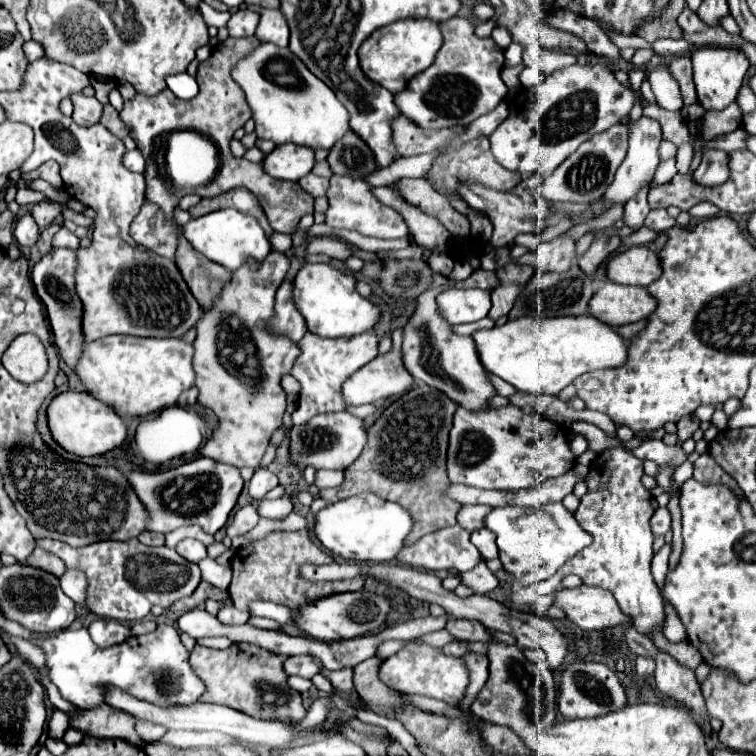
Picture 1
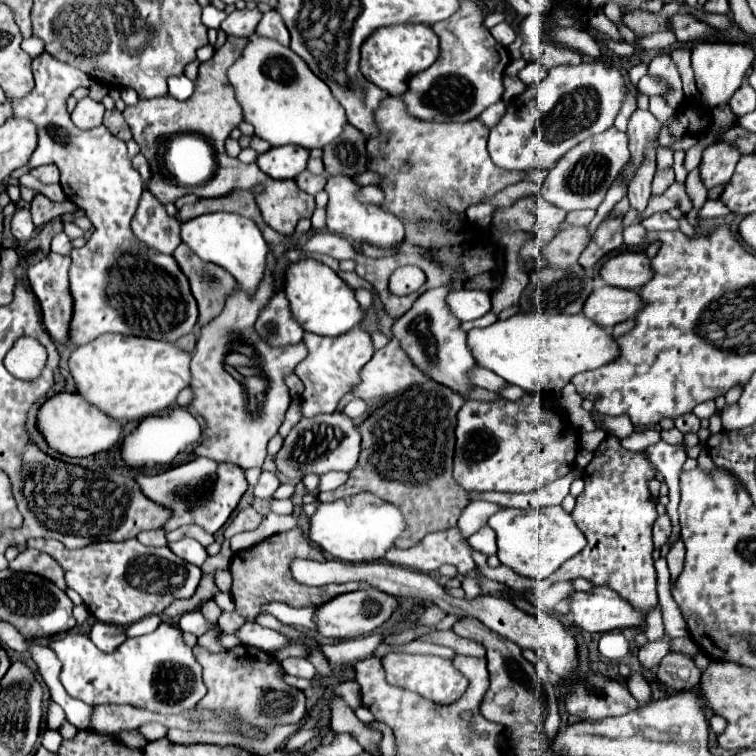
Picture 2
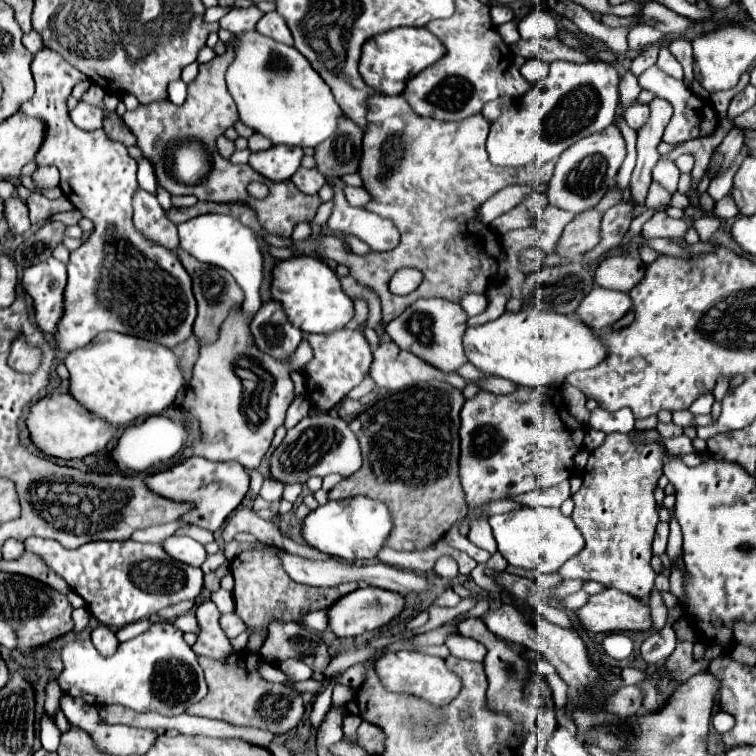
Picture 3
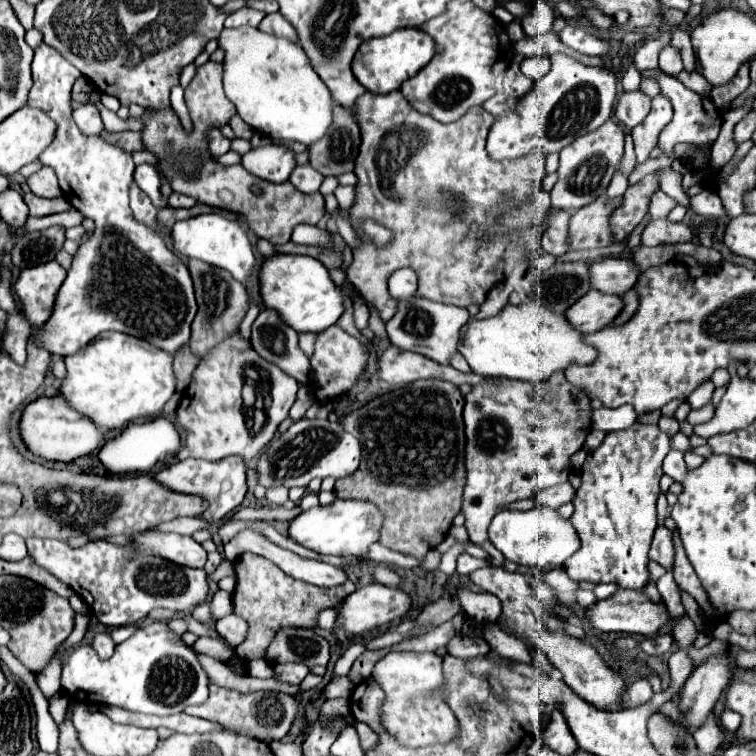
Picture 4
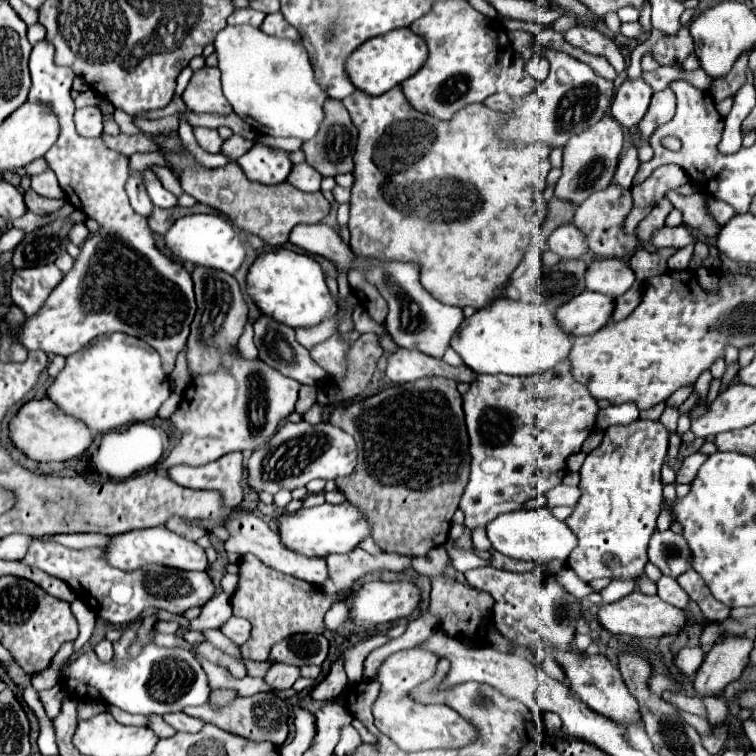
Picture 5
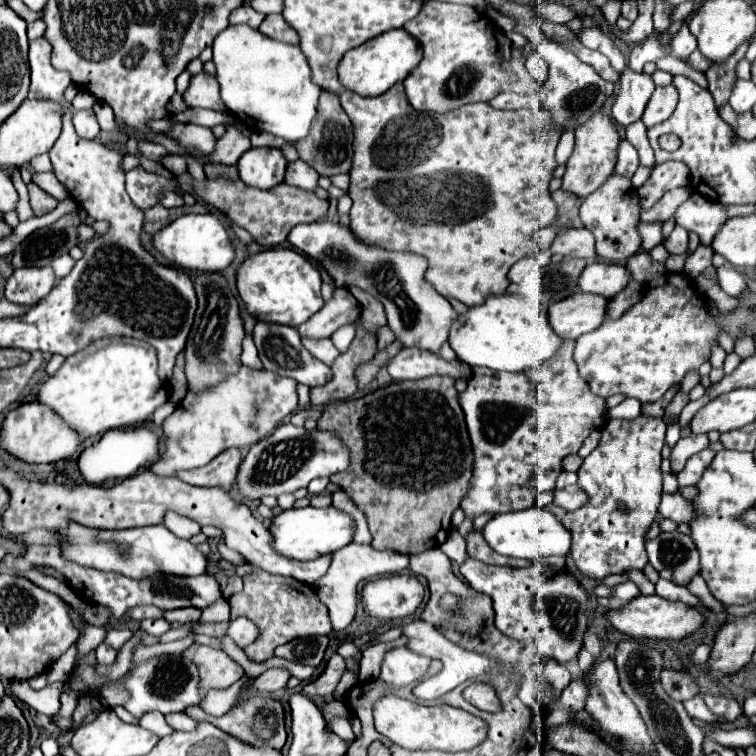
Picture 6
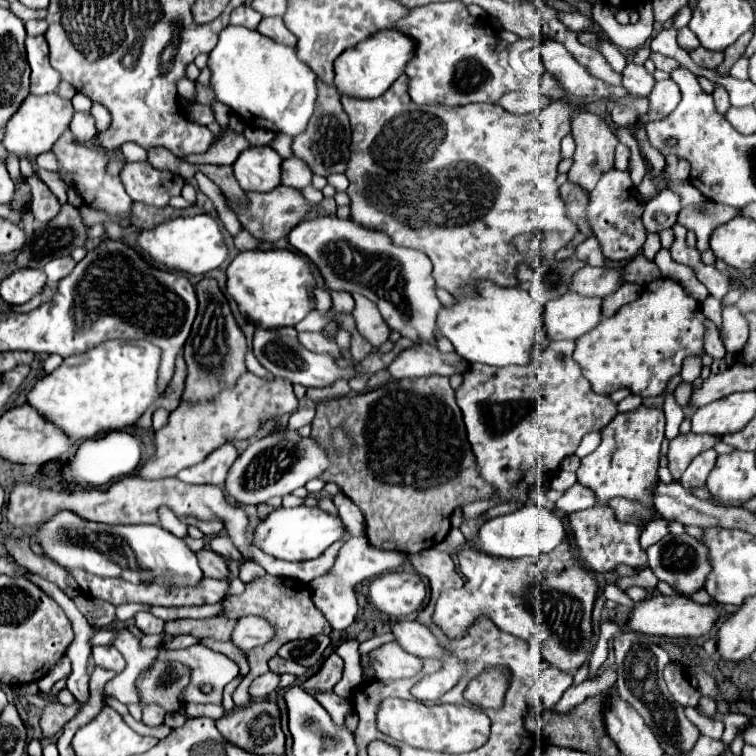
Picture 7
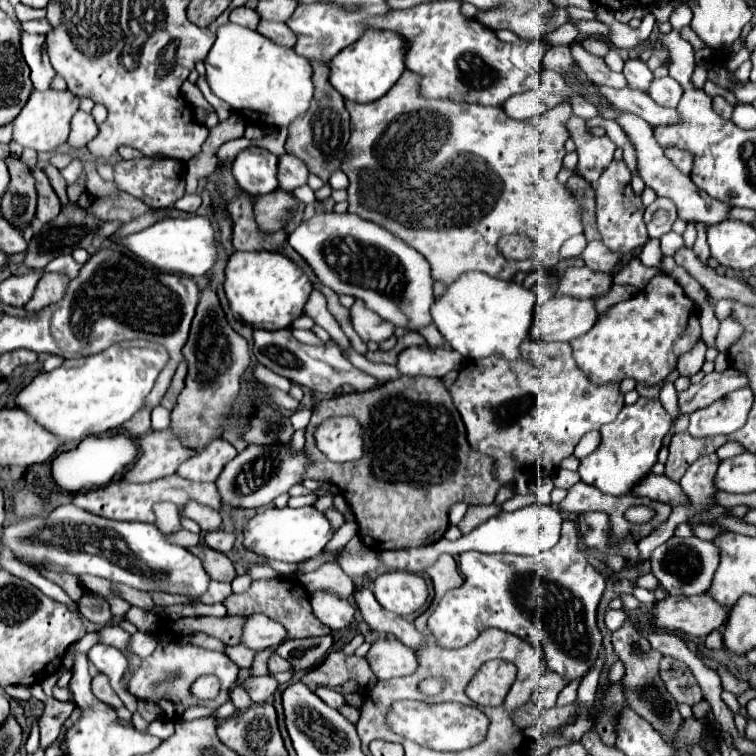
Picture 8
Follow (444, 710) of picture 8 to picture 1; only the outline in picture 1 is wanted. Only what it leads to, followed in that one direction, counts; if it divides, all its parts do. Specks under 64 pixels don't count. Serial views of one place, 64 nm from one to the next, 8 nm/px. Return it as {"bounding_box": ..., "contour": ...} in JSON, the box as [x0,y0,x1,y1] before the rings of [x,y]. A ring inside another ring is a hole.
{"bounding_box":[378,642,468,706],"contour":[[[406,642],[402,650],[386,658],[378,672],[380,680],[402,694],[422,694],[436,700],[444,700],[450,706],[458,706],[466,696],[468,670],[464,670],[464,660],[446,656],[440,648],[424,642]]]}

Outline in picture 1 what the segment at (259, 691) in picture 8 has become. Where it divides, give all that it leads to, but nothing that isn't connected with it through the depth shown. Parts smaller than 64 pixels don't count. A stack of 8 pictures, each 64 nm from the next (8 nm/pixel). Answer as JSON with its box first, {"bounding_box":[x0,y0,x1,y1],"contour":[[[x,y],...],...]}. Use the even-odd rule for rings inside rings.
{"bounding_box":[284,656,320,678],"contour":[[[290,656],[284,662],[284,672],[288,676],[302,676],[302,678],[312,678],[314,674],[320,672],[320,664],[312,660],[312,656]]]}

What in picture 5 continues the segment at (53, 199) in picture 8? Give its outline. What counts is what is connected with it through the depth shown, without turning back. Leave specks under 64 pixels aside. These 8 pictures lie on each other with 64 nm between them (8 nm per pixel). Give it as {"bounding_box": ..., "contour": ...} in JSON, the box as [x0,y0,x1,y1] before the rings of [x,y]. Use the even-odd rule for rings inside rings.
{"bounding_box":[24,188,64,216],"contour":[[[32,188],[26,190],[24,202],[26,202],[26,206],[28,206],[30,212],[42,214],[42,216],[44,216],[44,214],[52,214],[52,212],[56,212],[56,210],[60,210],[60,208],[64,206],[64,200],[50,200],[50,198],[38,196]]]}

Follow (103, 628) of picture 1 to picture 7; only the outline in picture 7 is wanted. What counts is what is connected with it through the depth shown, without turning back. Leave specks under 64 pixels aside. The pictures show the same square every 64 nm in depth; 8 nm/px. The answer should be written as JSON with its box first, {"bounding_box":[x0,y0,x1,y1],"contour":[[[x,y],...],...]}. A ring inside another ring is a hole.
{"bounding_box":[92,646,126,672],"contour":[[[94,646],[92,648],[92,658],[98,666],[106,668],[106,670],[116,670],[122,672],[126,662],[122,658],[122,654],[114,648],[114,646]]]}

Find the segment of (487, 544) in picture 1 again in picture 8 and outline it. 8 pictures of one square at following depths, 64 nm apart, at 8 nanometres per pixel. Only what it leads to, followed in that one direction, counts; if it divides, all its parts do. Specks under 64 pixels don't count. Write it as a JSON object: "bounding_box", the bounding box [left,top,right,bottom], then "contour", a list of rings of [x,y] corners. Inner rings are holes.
{"bounding_box":[450,340,624,484],"contour":[[[526,340],[526,342],[520,346],[520,353],[522,354],[522,358],[516,360],[516,362],[506,362],[506,360],[500,360],[500,358],[488,358],[488,360],[484,358],[484,360],[470,360],[470,362],[466,362],[466,366],[464,366],[464,368],[460,370],[460,374],[458,374],[458,380],[456,380],[454,386],[450,388],[454,406],[458,408],[458,412],[462,414],[462,420],[464,420],[464,424],[466,424],[466,434],[468,434],[470,446],[472,446],[474,450],[478,450],[478,452],[482,452],[482,454],[486,454],[486,456],[492,458],[492,462],[494,462],[494,476],[496,476],[496,480],[498,480],[500,484],[514,484],[516,472],[520,470],[520,466],[536,466],[536,468],[538,468],[536,474],[546,472],[546,474],[550,476],[550,474],[560,466],[560,462],[562,462],[564,458],[572,456],[572,452],[574,452],[578,440],[580,440],[586,432],[590,432],[590,430],[600,430],[604,424],[616,420],[620,408],[624,406],[624,398],[622,398],[622,394],[618,392],[618,386],[616,386],[616,384],[596,386],[596,384],[592,384],[592,382],[584,376],[584,372],[580,372],[580,368],[576,368],[576,362],[572,360],[572,346],[570,346],[568,342],[550,342],[550,344],[548,344],[548,342],[542,342],[542,344],[540,344],[540,342],[534,342],[534,340]]]}

